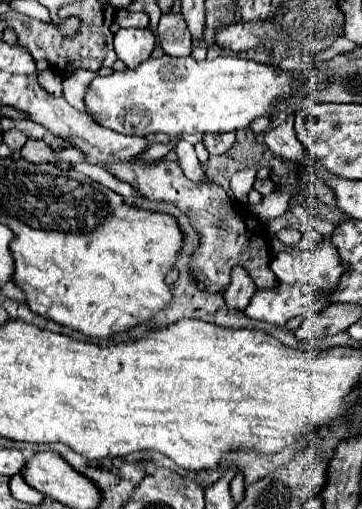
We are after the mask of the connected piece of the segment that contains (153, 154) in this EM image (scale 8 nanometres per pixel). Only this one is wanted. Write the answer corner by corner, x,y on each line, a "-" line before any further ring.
151,144
149,150
145,150
145,154
141,154
141,158
145,158
145,162
155,162
159,158
163,158
165,154
169,152
169,146
167,144

